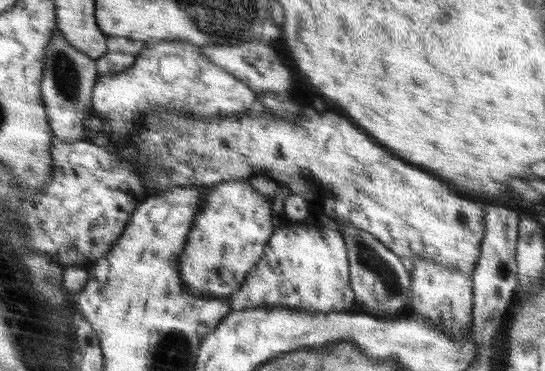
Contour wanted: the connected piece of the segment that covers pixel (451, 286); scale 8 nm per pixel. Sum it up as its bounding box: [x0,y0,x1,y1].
[409,259,473,340]

